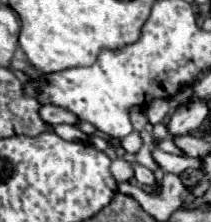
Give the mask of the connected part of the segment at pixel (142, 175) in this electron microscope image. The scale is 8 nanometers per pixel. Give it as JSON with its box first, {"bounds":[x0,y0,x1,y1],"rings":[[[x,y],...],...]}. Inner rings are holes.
{"bounds":[135,164,161,194],"rings":[[[135,164],[135,178],[137,178],[137,182],[143,184],[143,186],[153,186],[153,192],[155,192],[155,194],[161,192],[161,184],[157,182],[157,178],[153,176],[153,172],[151,172],[149,168],[145,168],[145,166],[141,166],[141,164]]]}

